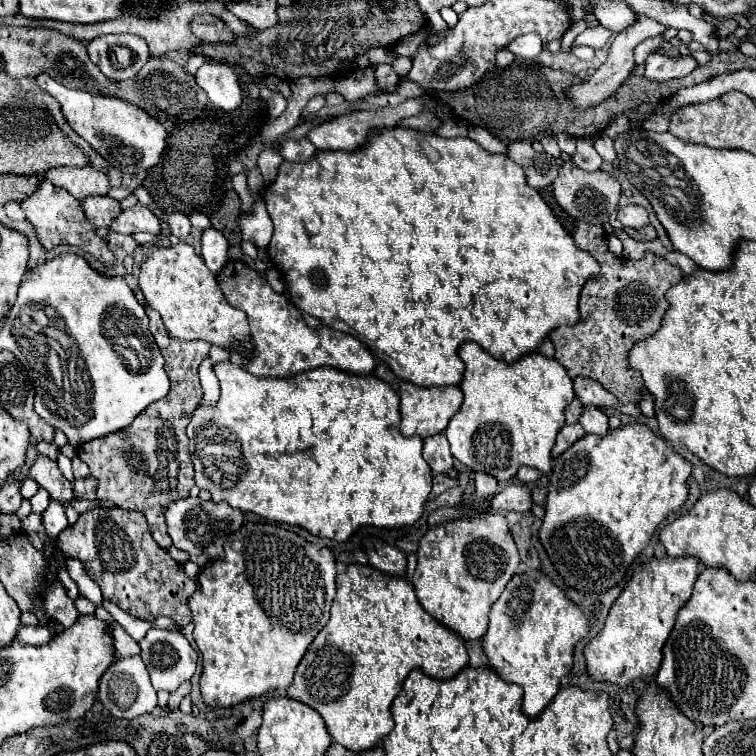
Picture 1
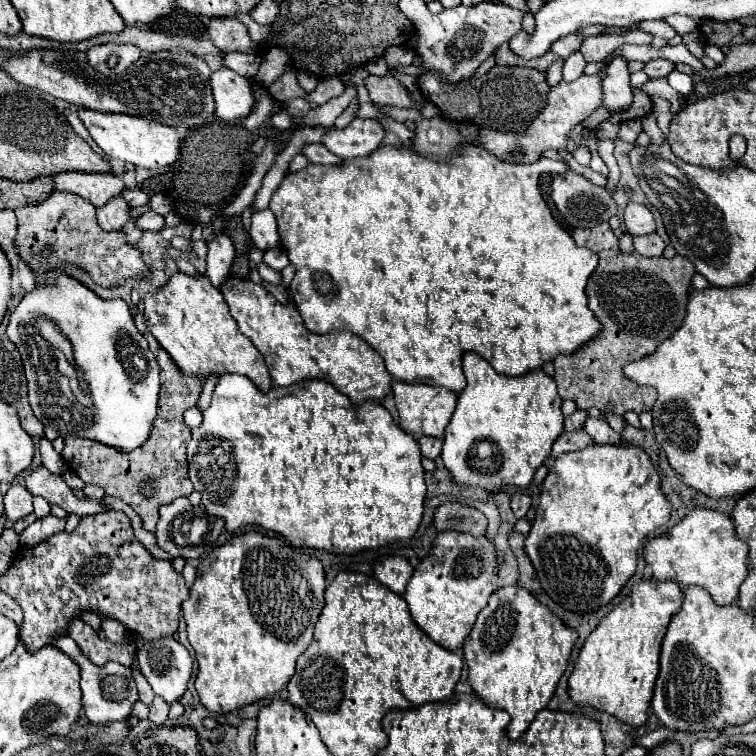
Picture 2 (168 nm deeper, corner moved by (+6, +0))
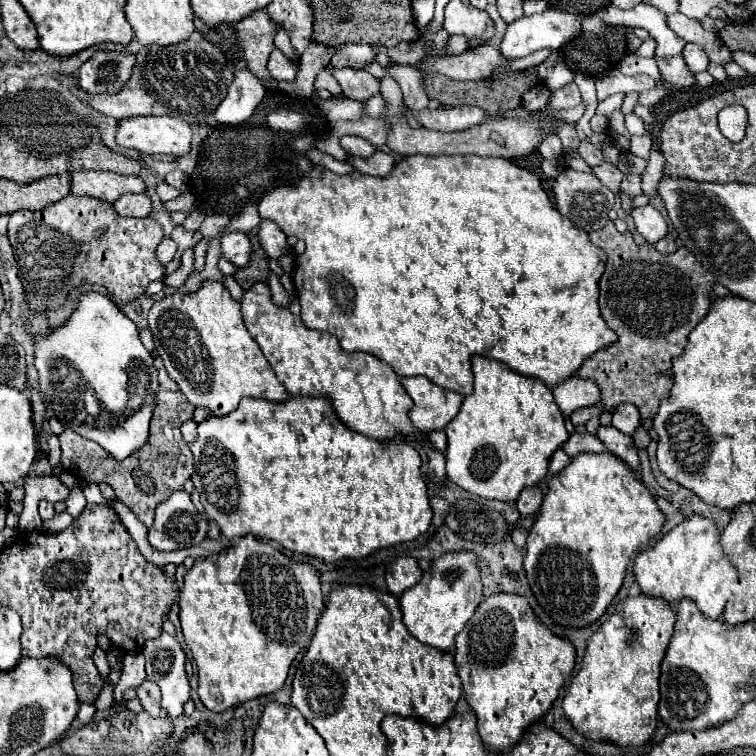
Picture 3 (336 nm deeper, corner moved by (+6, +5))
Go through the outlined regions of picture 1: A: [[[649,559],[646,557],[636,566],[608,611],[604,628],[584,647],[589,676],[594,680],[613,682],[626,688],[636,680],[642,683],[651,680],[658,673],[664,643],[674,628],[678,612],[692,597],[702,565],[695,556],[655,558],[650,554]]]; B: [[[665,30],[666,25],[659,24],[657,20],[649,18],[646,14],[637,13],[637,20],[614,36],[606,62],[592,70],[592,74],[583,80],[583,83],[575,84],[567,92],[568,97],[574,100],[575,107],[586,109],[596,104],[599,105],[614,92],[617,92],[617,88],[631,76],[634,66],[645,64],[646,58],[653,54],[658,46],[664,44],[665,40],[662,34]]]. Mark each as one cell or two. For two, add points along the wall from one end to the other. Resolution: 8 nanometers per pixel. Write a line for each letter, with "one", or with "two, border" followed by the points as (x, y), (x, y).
A: one
B: two, border (661, 35), (645, 37), (634, 48), (633, 59), (635, 64)

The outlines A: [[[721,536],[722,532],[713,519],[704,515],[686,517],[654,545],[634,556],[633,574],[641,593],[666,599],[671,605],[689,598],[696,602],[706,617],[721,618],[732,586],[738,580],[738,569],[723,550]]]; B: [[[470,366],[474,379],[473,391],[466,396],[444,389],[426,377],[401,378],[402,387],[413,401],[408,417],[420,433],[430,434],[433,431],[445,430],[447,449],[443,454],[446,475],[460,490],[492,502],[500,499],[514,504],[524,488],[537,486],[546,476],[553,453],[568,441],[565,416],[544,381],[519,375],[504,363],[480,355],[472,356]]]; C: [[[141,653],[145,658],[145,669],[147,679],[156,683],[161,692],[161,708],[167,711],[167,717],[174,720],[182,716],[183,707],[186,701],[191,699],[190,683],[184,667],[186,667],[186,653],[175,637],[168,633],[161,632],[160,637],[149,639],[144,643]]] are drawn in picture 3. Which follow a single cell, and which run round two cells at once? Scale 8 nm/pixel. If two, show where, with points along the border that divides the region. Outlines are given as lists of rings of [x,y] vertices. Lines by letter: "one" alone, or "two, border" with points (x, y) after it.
A: one
B: two, border (463, 396), (458, 411), (445, 425), (445, 429)
C: one

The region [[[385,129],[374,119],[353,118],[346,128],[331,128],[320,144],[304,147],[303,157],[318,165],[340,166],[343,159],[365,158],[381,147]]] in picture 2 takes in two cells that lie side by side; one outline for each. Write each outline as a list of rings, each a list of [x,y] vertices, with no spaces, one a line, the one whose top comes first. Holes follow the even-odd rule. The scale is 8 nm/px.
[[[353,118],[346,128],[331,128],[321,144],[342,159],[365,158],[381,147],[385,129],[374,119]]]
[[[308,144],[304,147],[303,157],[308,158],[311,163],[318,165],[340,166],[343,159],[330,152],[323,144]]]

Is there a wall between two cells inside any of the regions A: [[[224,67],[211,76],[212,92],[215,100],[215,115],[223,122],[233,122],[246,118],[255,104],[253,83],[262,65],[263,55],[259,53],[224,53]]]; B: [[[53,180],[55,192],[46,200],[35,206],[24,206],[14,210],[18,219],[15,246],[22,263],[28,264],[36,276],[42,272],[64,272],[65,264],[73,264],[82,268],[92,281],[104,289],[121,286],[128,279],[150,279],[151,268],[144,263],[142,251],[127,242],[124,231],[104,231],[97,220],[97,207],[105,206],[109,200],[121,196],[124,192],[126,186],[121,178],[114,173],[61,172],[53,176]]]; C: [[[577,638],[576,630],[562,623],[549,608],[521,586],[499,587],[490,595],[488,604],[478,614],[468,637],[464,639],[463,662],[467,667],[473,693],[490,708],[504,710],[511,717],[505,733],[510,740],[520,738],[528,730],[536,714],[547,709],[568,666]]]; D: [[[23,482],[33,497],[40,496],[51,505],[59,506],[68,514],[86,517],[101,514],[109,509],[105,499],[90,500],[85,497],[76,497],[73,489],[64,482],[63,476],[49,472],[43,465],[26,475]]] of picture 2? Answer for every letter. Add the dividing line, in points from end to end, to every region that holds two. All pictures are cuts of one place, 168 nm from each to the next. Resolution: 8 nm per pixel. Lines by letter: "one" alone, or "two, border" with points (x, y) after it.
A: two, border (224, 67), (227, 66), (241, 75), (252, 78)
B: two, border (55, 190), (58, 189), (77, 194), (97, 206)
C: one
D: one

